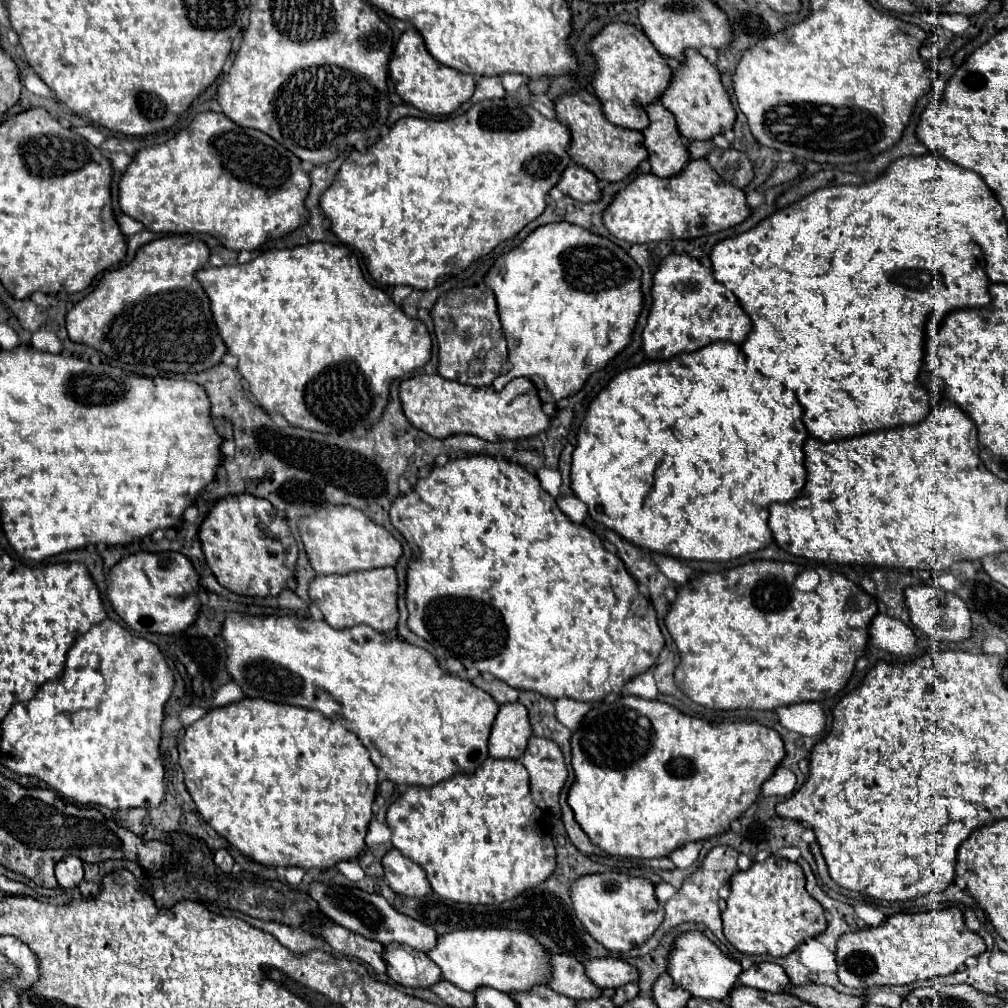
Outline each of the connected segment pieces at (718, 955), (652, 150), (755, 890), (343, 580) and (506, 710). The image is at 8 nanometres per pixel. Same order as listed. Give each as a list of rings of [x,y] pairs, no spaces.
[[[690,930],[680,934],[674,944],[672,952],[668,956],[668,968],[666,972],[672,976],[674,984],[682,990],[690,992],[692,998],[704,998],[704,1000],[724,1000],[728,998],[728,992],[736,986],[738,974],[742,972],[742,966],[728,956],[722,954],[722,950],[710,942],[700,930]]]
[[[658,100],[650,102],[644,110],[650,118],[650,124],[642,130],[642,134],[652,174],[660,178],[676,176],[690,160],[686,142],[678,132],[676,120]]]
[[[768,856],[764,862],[752,862],[748,870],[738,870],[730,878],[730,896],[722,912],[726,940],[744,954],[786,956],[796,946],[824,932],[826,916],[820,902],[808,896],[804,874],[796,862]]]
[[[390,566],[348,574],[316,576],[308,584],[308,596],[332,628],[350,628],[356,624],[366,624],[378,632],[386,632],[394,630],[398,622],[398,580],[394,568]]]
[[[520,702],[500,704],[488,738],[488,752],[492,758],[516,760],[524,754],[532,728],[528,722],[528,710]]]

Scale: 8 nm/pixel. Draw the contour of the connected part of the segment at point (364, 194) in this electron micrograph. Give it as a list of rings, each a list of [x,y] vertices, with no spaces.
[[[494,98],[484,100],[474,106],[470,106],[464,114],[454,118],[442,118],[442,120],[430,120],[430,118],[412,118],[404,116],[400,118],[386,136],[376,140],[366,152],[352,150],[350,156],[342,162],[334,182],[326,188],[326,192],[320,196],[320,210],[330,220],[330,230],[340,238],[340,242],[360,250],[364,256],[368,274],[382,286],[396,286],[406,284],[416,290],[430,290],[446,280],[446,276],[454,276],[464,272],[474,260],[486,256],[490,250],[494,250],[500,242],[516,236],[528,222],[536,220],[542,210],[546,208],[544,196],[552,186],[556,186],[560,174],[570,164],[570,156],[566,154],[570,144],[570,132],[566,126],[562,126],[558,120],[548,120],[540,112],[536,112],[530,104],[512,100],[512,98]]]

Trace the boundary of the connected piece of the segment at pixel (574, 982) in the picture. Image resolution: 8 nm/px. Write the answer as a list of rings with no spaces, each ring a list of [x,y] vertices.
[[[548,952],[546,956],[552,968],[552,976],[546,984],[548,988],[572,1000],[590,1000],[600,996],[600,988],[596,988],[584,976],[584,966],[578,960],[574,960],[572,956],[560,956],[554,952]]]

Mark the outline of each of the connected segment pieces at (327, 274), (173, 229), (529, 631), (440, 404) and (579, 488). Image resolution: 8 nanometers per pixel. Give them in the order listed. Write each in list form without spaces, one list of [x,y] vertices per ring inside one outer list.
[[[310,242],[304,246],[294,246],[294,248],[272,248],[262,252],[258,258],[246,262],[246,264],[236,264],[236,266],[222,266],[222,268],[202,268],[196,272],[196,278],[200,280],[206,296],[210,298],[210,308],[212,308],[212,318],[216,320],[216,328],[220,332],[220,338],[224,340],[228,354],[234,354],[238,358],[238,372],[240,376],[248,382],[248,390],[254,394],[258,404],[268,412],[268,414],[282,414],[288,424],[316,430],[316,432],[346,432],[352,428],[370,428],[376,424],[382,416],[382,410],[388,402],[388,386],[394,378],[406,376],[414,372],[416,368],[424,366],[430,360],[432,352],[432,340],[426,330],[426,326],[418,318],[408,318],[398,304],[392,302],[392,298],[380,290],[374,288],[372,284],[366,282],[356,254],[348,246],[340,244],[330,244],[330,242]]]
[[[200,112],[192,120],[192,124],[186,130],[182,130],[180,134],[176,134],[172,140],[168,140],[164,144],[150,146],[150,148],[142,148],[142,150],[138,150],[134,154],[130,166],[124,170],[124,174],[122,174],[120,182],[118,182],[118,204],[120,204],[120,210],[124,214],[128,214],[130,218],[142,222],[150,232],[156,232],[156,234],[210,234],[210,236],[218,238],[226,248],[230,248],[234,252],[240,252],[240,250],[252,252],[252,250],[256,250],[258,246],[262,246],[262,244],[266,244],[270,240],[286,236],[288,232],[296,230],[298,226],[302,226],[308,220],[308,212],[304,208],[304,198],[308,196],[308,190],[310,190],[310,178],[308,178],[308,172],[302,168],[300,158],[292,156],[290,150],[280,146],[268,134],[264,134],[260,130],[242,128],[242,126],[234,124],[222,112]]]
[[[476,454],[476,456],[464,456],[464,458],[450,458],[448,464],[444,464],[444,466],[434,466],[432,472],[430,472],[426,478],[420,478],[420,480],[412,486],[412,490],[410,490],[408,494],[402,494],[402,496],[398,496],[398,498],[392,502],[392,518],[390,518],[390,522],[392,522],[392,525],[402,536],[404,536],[410,544],[414,544],[414,548],[416,548],[416,556],[408,562],[408,568],[406,568],[406,608],[408,608],[408,612],[410,612],[410,616],[408,616],[408,628],[410,628],[416,636],[428,640],[430,644],[440,644],[444,650],[448,650],[450,656],[458,658],[466,668],[476,668],[476,670],[480,670],[480,672],[490,672],[492,676],[496,676],[498,680],[504,680],[504,682],[510,684],[512,688],[518,688],[518,690],[534,690],[534,692],[540,692],[540,694],[546,696],[546,698],[554,698],[554,700],[556,700],[556,698],[566,696],[566,698],[572,698],[572,700],[594,702],[594,700],[602,700],[602,698],[604,698],[606,694],[610,694],[610,692],[620,694],[620,690],[624,688],[624,684],[626,684],[630,678],[634,678],[634,676],[646,672],[648,668],[652,668],[652,666],[656,664],[656,658],[658,658],[660,650],[664,648],[664,636],[662,636],[662,632],[660,632],[660,628],[658,628],[656,610],[654,610],[652,602],[650,602],[646,596],[642,596],[642,594],[638,592],[638,584],[636,584],[636,580],[628,574],[624,562],[622,562],[614,552],[608,552],[608,550],[602,546],[600,538],[598,538],[596,534],[592,534],[586,526],[578,526],[578,524],[574,524],[568,516],[564,516],[564,514],[560,512],[556,500],[540,486],[540,480],[536,478],[536,474],[534,474],[534,472],[528,472],[528,470],[526,470],[524,466],[520,466],[520,464],[508,462],[508,460],[504,460],[504,458],[478,456],[478,454]]]
[[[420,374],[402,380],[398,394],[408,422],[434,438],[474,434],[490,442],[516,440],[534,436],[550,424],[550,416],[542,412],[542,402],[528,378],[514,378],[496,392],[492,386],[472,388],[468,384],[444,380],[438,374]]]
[[[732,342],[708,344],[696,352],[682,352],[672,360],[646,362],[636,368],[628,368],[616,374],[608,386],[590,402],[588,414],[578,430],[578,444],[572,452],[572,492],[588,506],[588,514],[594,522],[604,524],[614,530],[624,540],[658,552],[664,556],[684,558],[684,560],[710,560],[710,562],[728,562],[748,552],[766,548],[774,538],[768,530],[768,506],[774,502],[794,500],[806,480],[804,470],[804,452],[802,446],[808,438],[808,430],[802,424],[802,408],[794,396],[794,390],[782,386],[780,380],[764,376],[754,366],[748,366],[746,356],[740,346]]]

